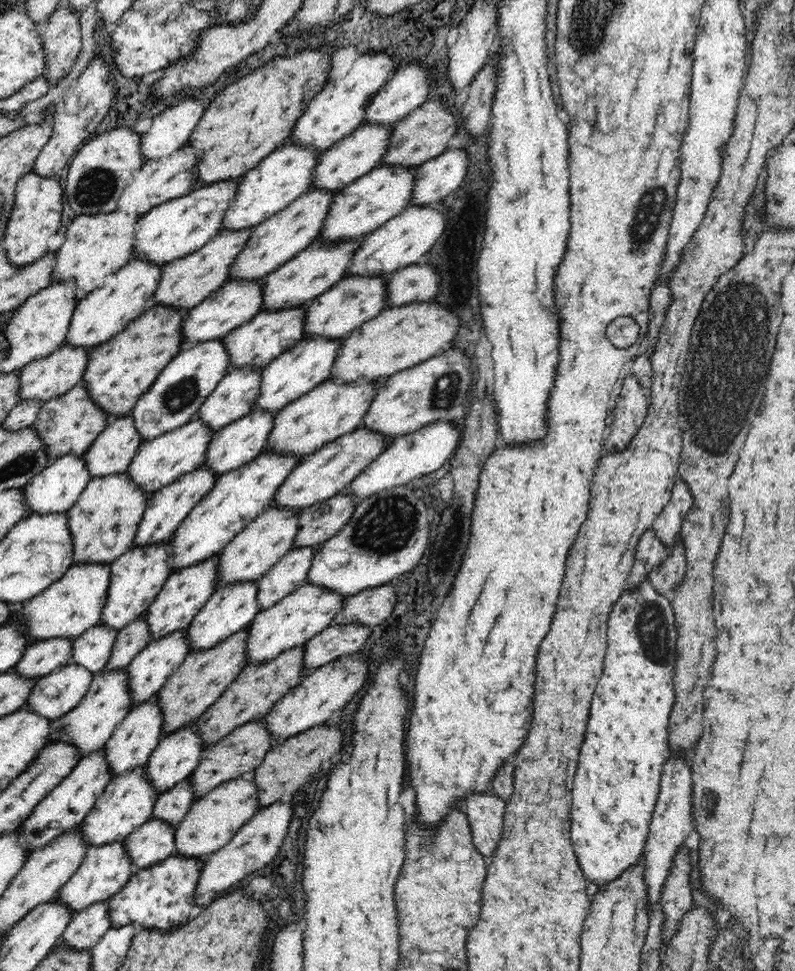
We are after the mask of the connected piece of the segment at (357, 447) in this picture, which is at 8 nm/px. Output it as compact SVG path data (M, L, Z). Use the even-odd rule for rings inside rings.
M359 427L334 441L324 444L314 454L306 456L292 471L292 474L284 480L280 490L276 492L272 506L284 506L285 508L294 508L302 511L306 507L328 500L340 492L347 489L350 482L360 476L368 464L372 464L382 452L386 451L390 444L390 439L372 432L369 428Z

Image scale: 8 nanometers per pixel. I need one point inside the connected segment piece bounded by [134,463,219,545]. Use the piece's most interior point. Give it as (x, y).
(168, 507)

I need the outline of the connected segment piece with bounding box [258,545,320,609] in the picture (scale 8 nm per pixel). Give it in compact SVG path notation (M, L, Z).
M318 545L293 547L258 579L258 605L272 608L308 581Z

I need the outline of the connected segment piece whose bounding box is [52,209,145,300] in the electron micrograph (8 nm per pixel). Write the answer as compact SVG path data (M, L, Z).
M120 209L99 215L77 215L68 227L65 242L56 252L56 268L52 274L54 282L76 279L78 300L95 288L100 288L105 277L124 268L133 258L136 250L136 226L144 216L144 213L134 215Z

